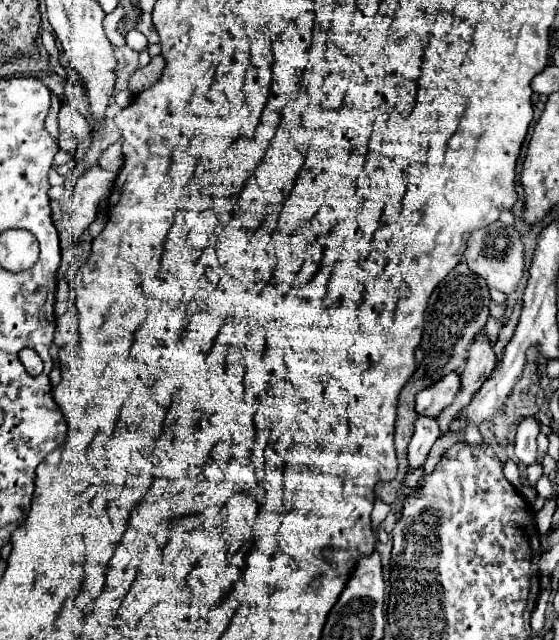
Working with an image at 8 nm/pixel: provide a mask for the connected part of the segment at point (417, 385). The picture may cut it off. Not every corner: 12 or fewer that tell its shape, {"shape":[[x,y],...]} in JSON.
{"shape":[[456,265],[432,293],[424,361],[400,391],[398,473],[376,485],[388,505],[404,485],[414,397],[464,365],[486,325],[486,281]]}

